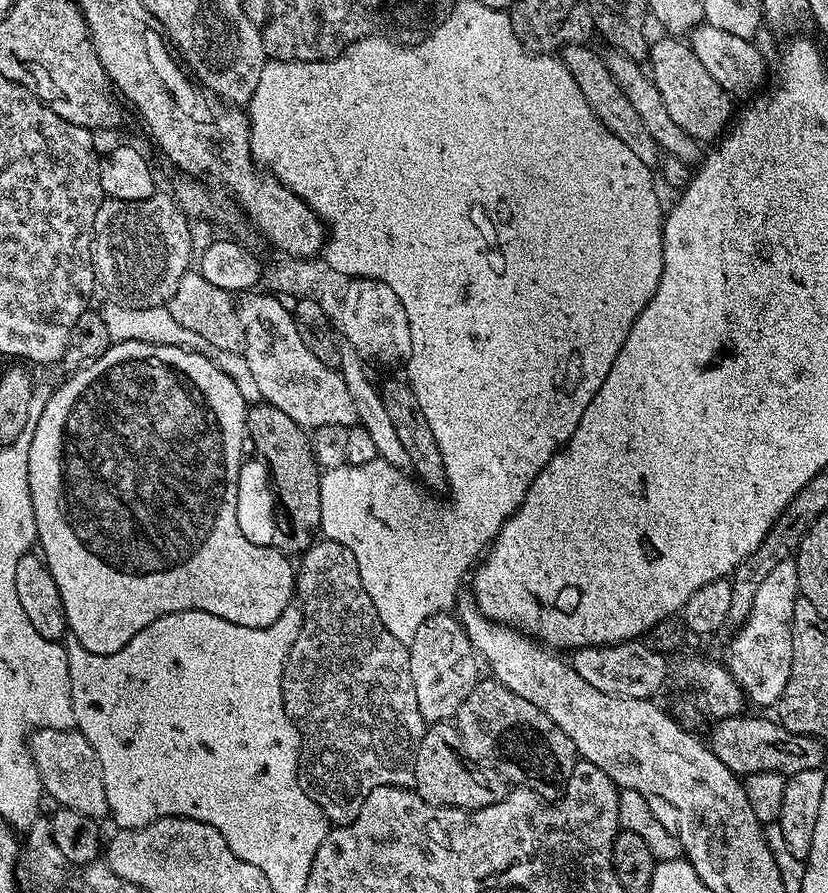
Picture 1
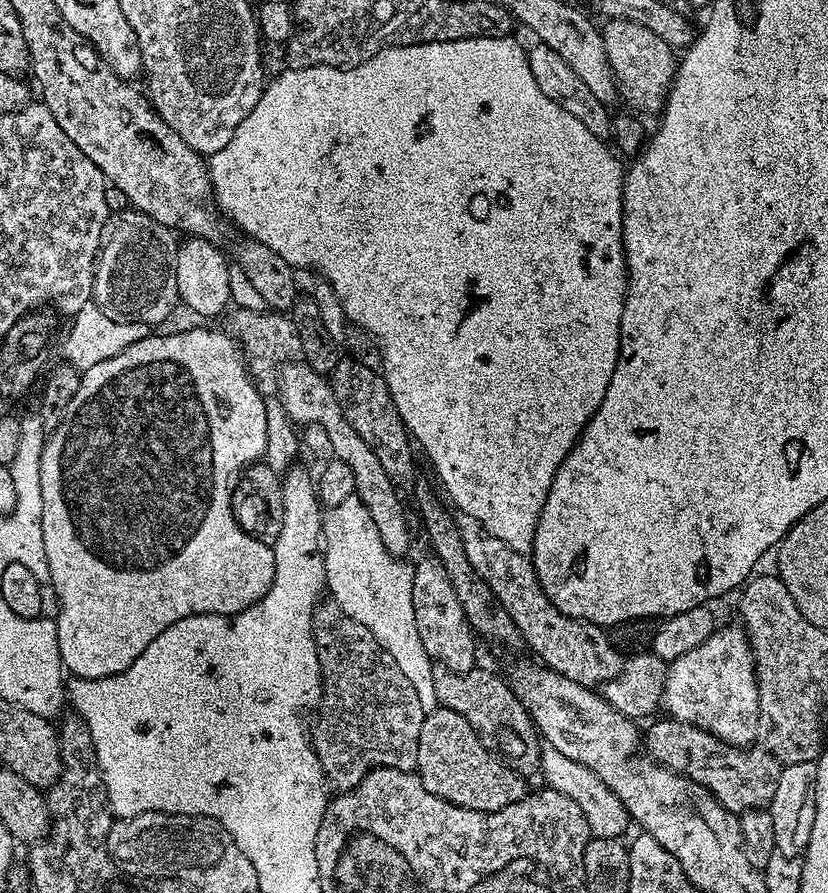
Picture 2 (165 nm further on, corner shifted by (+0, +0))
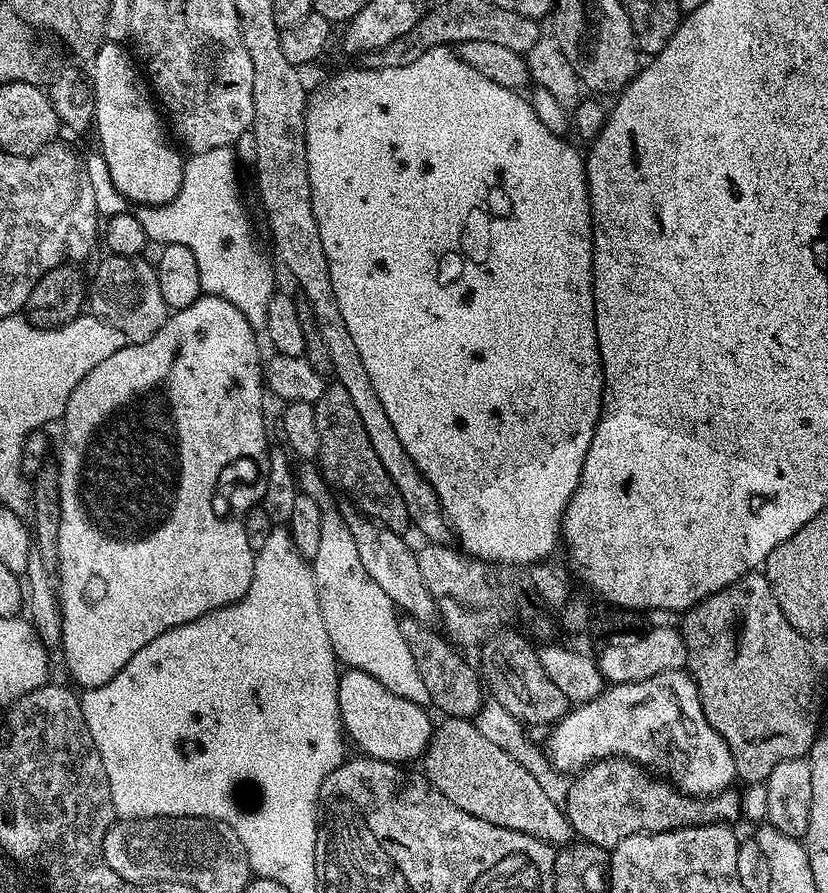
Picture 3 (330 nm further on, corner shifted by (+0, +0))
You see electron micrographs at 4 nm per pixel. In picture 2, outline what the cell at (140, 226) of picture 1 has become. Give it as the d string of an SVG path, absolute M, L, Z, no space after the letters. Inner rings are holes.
M125 210L111 221L100 246L92 300L114 322L160 324L181 303L175 260L177 233L146 214Z

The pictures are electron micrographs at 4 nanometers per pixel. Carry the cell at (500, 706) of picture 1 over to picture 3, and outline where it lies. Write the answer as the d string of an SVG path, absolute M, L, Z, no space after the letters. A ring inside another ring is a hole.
M404 616L400 622L400 629L406 646L410 646L410 655L414 658L414 666L418 666L422 686L426 686L426 691L432 699L431 707L445 712L443 715L448 718L475 717L480 705L486 699L486 692L482 687L482 680L477 669L475 667L472 669L459 656L461 653L439 631L435 632L437 630L435 627L418 622L412 616Z

